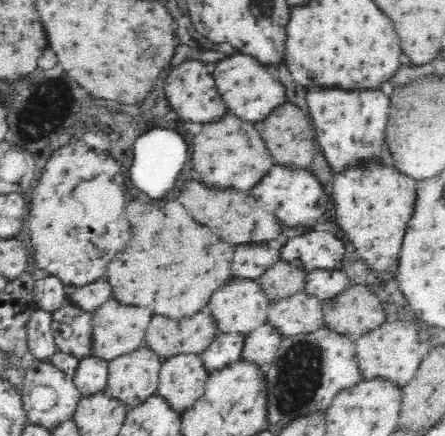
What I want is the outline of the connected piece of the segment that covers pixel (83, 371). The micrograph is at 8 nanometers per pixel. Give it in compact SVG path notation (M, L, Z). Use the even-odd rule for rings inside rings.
M87 356L79 360L72 378L83 396L104 392L107 383L107 362L98 357Z

